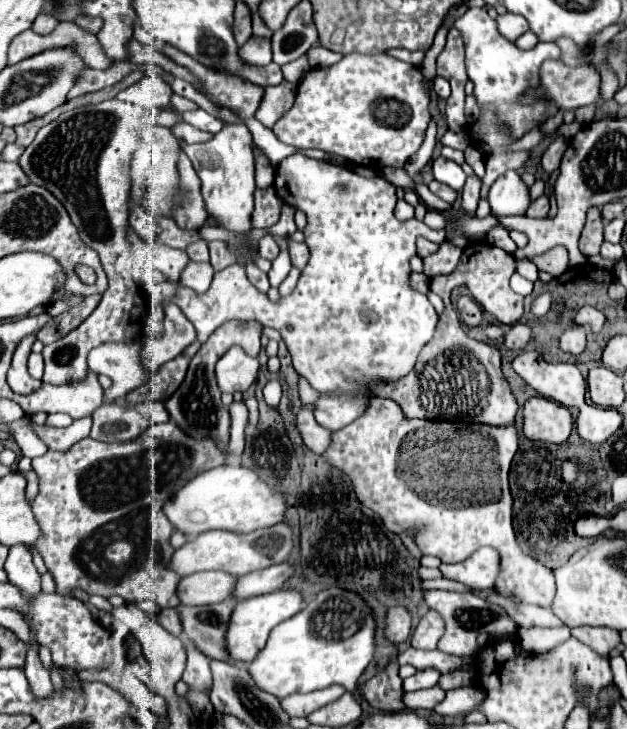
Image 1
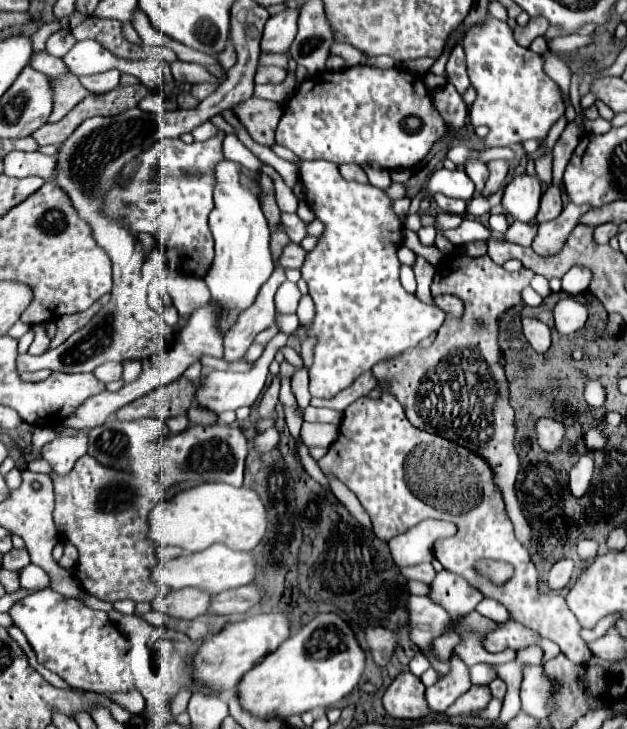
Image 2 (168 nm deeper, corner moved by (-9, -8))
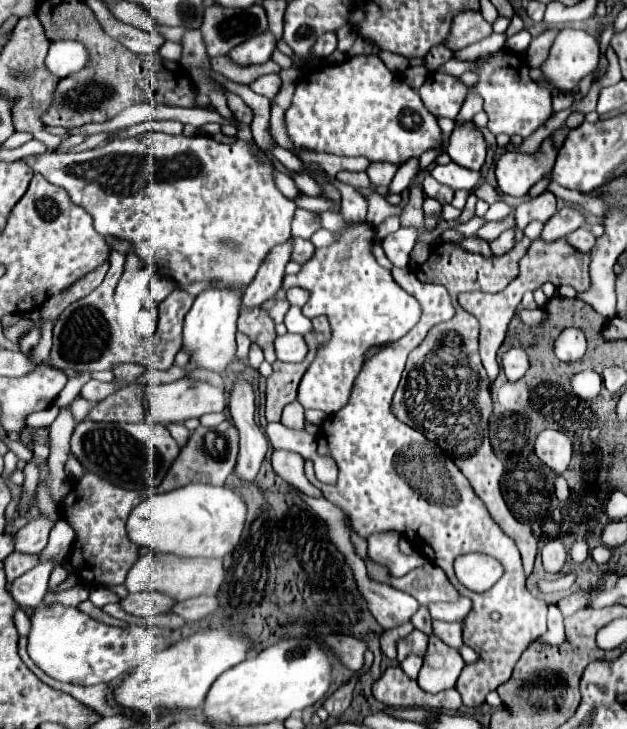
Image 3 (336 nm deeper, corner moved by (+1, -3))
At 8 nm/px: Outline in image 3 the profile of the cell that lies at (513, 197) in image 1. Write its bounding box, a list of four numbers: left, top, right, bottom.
[496,139,556,197]

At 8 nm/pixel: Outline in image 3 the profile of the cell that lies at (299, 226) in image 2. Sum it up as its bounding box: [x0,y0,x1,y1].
[292,209,320,239]

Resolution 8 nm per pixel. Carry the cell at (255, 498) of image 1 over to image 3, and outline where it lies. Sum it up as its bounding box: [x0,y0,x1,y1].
[128,483,246,557]

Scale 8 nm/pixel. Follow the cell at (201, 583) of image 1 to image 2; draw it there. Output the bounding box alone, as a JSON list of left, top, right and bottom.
[152,588,210,618]

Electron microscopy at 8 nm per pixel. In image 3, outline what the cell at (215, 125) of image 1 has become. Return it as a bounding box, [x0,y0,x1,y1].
[22,133,296,283]

